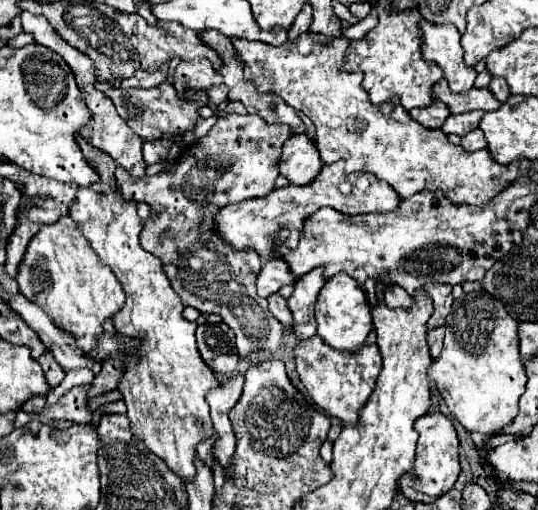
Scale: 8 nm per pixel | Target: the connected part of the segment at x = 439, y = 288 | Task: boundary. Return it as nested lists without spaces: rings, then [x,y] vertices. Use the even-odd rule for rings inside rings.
[[[430,283],[430,285],[424,285],[424,289],[428,291],[428,295],[434,301],[434,311],[432,311],[432,317],[428,319],[428,329],[434,329],[434,327],[444,325],[444,319],[450,313],[450,307],[452,307],[452,301],[454,301],[452,287]]]

